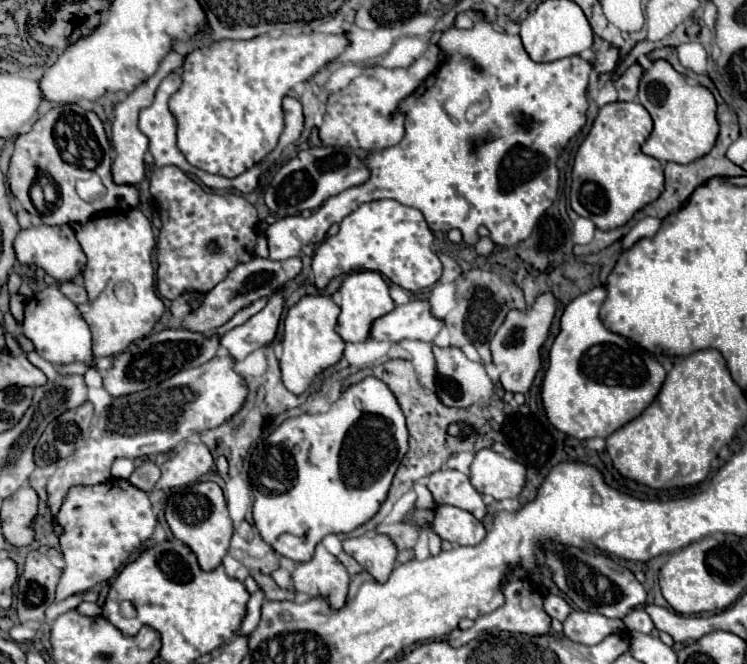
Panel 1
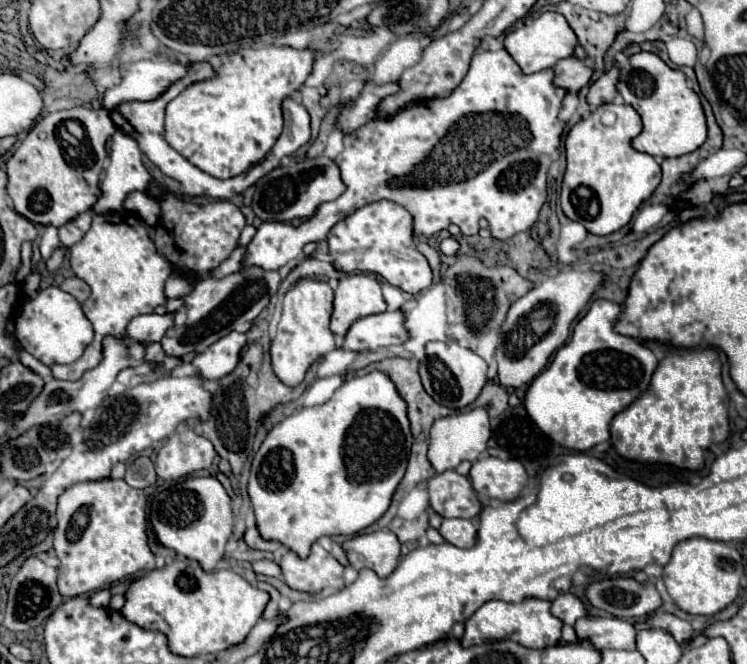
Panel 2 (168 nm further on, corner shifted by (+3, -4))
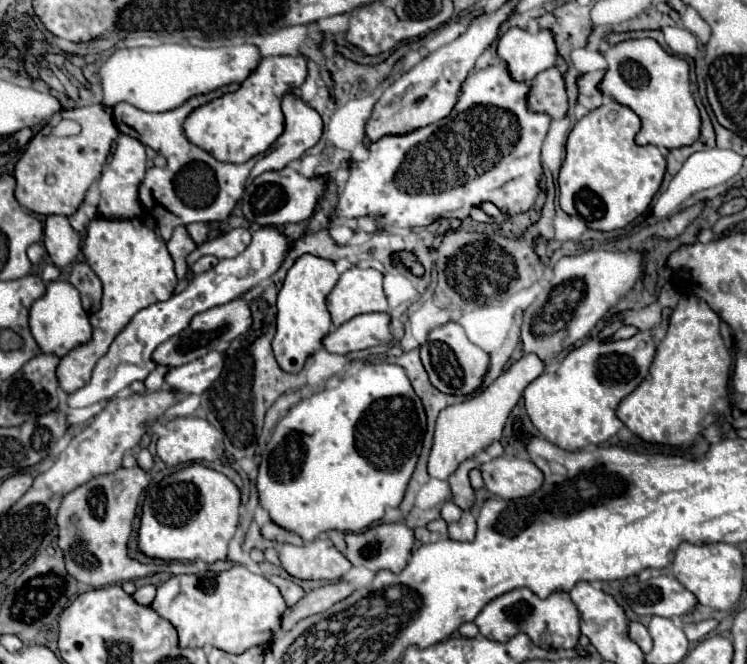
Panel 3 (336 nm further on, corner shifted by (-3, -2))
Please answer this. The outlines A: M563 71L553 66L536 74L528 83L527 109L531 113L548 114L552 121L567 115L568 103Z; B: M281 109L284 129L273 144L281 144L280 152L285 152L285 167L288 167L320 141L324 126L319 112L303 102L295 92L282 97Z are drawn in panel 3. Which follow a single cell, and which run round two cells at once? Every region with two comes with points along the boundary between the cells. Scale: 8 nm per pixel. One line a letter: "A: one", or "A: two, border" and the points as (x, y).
A: one
B: one

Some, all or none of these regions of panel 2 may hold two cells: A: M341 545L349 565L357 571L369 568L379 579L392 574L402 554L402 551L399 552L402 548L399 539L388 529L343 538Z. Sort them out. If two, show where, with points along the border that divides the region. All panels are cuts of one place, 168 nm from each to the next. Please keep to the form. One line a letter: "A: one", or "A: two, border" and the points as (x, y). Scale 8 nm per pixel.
A: one

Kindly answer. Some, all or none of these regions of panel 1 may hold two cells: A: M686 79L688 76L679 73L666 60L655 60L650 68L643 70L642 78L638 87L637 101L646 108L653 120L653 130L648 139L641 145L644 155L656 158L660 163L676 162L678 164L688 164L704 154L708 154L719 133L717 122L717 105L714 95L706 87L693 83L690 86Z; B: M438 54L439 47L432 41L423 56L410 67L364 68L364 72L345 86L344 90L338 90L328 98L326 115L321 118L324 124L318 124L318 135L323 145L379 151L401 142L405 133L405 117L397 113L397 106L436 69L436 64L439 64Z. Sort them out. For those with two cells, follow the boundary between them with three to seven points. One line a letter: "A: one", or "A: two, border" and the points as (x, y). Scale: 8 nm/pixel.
A: one
B: one

